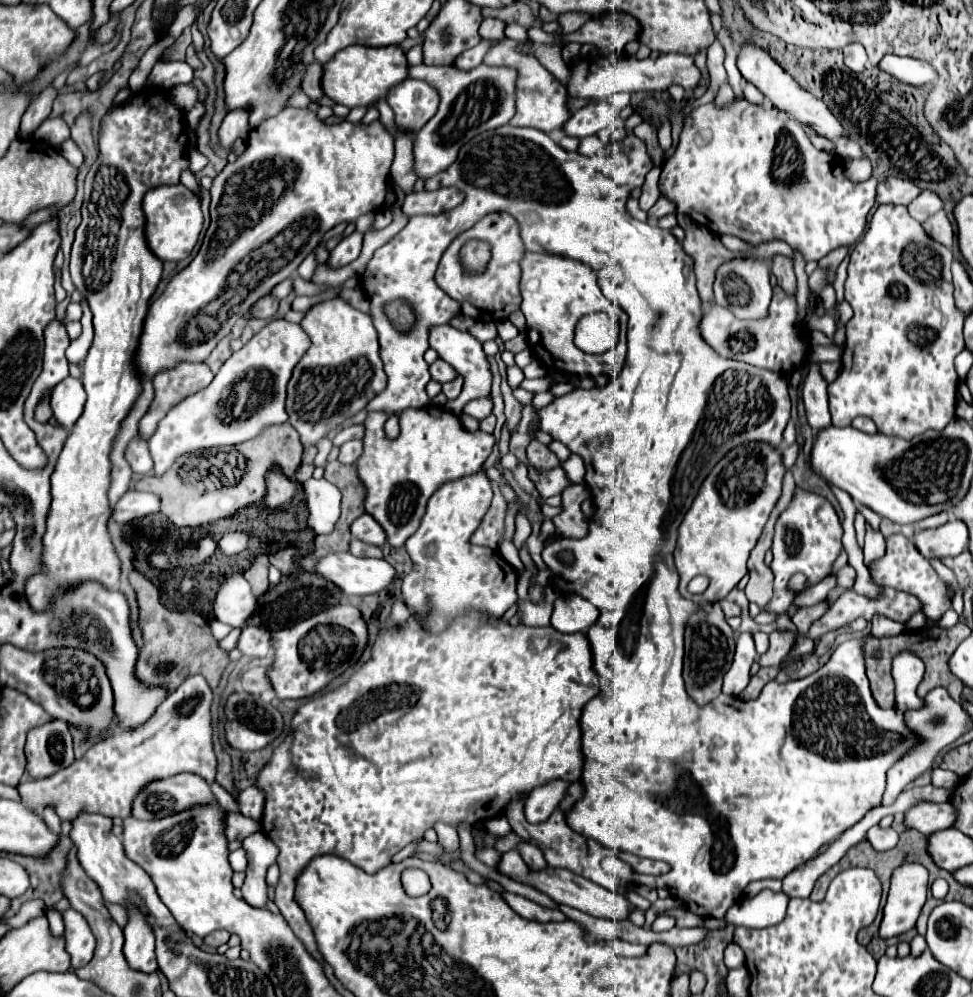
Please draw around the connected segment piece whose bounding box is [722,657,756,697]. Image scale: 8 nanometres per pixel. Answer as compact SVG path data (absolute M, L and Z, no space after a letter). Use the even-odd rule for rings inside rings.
M734 657L734 663L730 667L730 671L724 675L724 687L722 693L726 695L740 695L742 689L748 685L750 675L748 669L750 665L756 661L756 657ZM748 667L748 669L746 669Z

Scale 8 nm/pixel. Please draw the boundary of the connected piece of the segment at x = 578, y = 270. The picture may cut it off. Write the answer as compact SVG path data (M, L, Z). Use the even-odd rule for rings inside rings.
M526 253L522 259L522 313L526 317L526 337L532 353L550 371L566 371L574 375L608 375L614 379L626 361L626 319L620 307L614 307L600 291L594 271L574 259L548 255L548 253ZM596 311L606 311L620 321L618 345L604 355L586 355L574 345L574 329L580 317Z

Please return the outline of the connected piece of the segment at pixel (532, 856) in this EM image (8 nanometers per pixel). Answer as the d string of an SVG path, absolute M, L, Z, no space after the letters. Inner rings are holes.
M522 841L522 843L518 845L518 853L520 853L522 859L528 863L530 869L544 869L544 867L546 867L546 859L544 859L542 851L540 851L536 845L532 845L532 843L528 843L528 841Z

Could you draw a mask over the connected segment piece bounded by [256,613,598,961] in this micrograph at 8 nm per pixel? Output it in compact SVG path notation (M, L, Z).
M468 613L466 617L460 617L440 635L430 635L422 623L420 617L410 617L406 627L400 629L386 629L380 633L376 645L371 647L371 654L365 662L356 662L357 665L350 681L345 682L334 690L326 690L327 686L316 695L310 697L298 709L298 713L292 719L294 729L294 743L286 757L280 757L280 749L274 751L270 763L260 771L256 785L266 793L266 809L262 817L264 833L276 843L280 849L278 865L280 865L280 881L276 885L276 897L274 903L282 911L282 917L288 921L292 931L298 935L298 939L306 945L308 953L322 961L320 949L316 945L314 933L300 911L298 903L294 901L294 879L308 865L308 861L316 855L338 855L354 863L356 867L362 867L366 873L376 873L378 869L392 863L392 855L396 855L406 843L422 837L436 821L446 821L450 825L458 825L460 821L476 823L490 817L496 817L504 811L506 803L520 795L530 793L534 787L548 783L550 779L566 779L566 781L578 781L584 769L584 753L582 753L582 729L580 729L580 717L584 705L598 693L598 677L592 669L592 649L588 643L588 637L584 633L572 633L564 635L558 633L552 627L516 627L520 633L510 633L514 627L510 627L506 621L488 619L484 615Z

